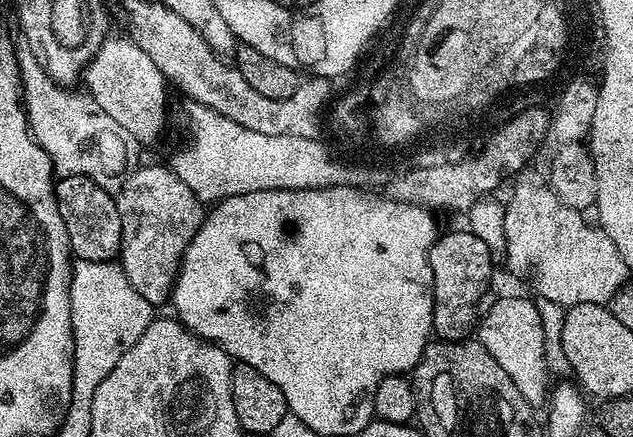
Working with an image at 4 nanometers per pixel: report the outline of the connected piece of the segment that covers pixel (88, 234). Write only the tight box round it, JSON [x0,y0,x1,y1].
[53,174,123,262]

